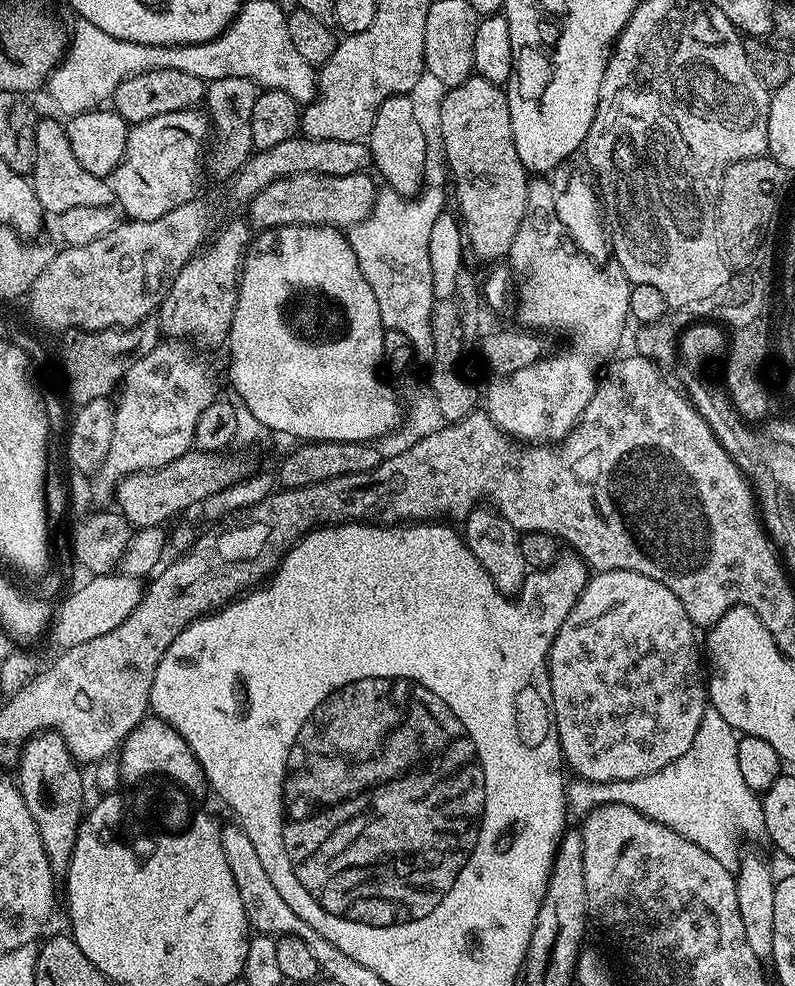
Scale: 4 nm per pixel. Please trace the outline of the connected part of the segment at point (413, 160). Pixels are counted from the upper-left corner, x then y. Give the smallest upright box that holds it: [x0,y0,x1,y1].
[366,95,428,196]

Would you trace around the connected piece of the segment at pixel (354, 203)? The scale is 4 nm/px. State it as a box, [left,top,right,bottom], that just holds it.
[247,172,378,230]

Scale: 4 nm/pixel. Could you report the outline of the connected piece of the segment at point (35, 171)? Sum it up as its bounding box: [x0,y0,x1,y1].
[30,120,113,214]

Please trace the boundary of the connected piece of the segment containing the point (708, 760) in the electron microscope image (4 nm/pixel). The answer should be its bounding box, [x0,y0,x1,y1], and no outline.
[607,710,764,873]

